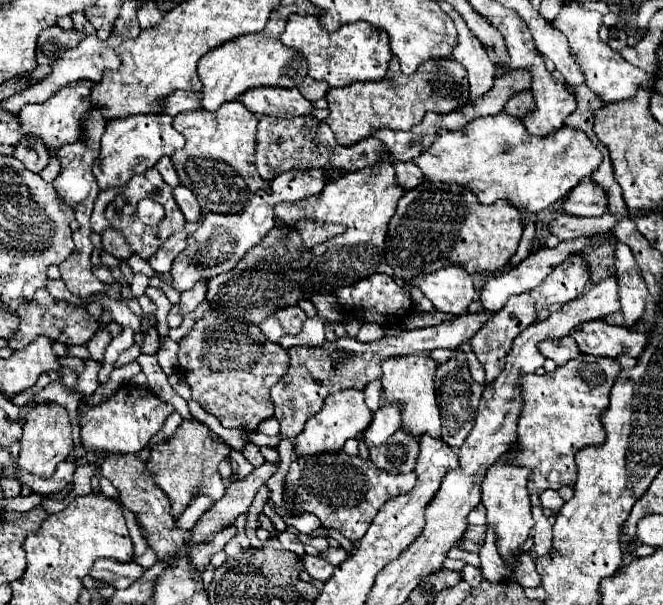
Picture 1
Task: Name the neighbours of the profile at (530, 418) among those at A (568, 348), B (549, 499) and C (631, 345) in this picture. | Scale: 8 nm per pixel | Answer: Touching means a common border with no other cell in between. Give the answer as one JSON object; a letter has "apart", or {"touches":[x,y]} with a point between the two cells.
{"A":{"touches":[569,360]},"B":{"touches":[548,489]},"C":{"touches":[599,356]}}

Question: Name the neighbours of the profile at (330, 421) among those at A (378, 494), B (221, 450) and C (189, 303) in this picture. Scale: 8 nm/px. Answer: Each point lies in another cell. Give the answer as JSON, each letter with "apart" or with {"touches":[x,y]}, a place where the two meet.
{"A":{"touches":[318,454]},"B":"apart","C":"apart"}

